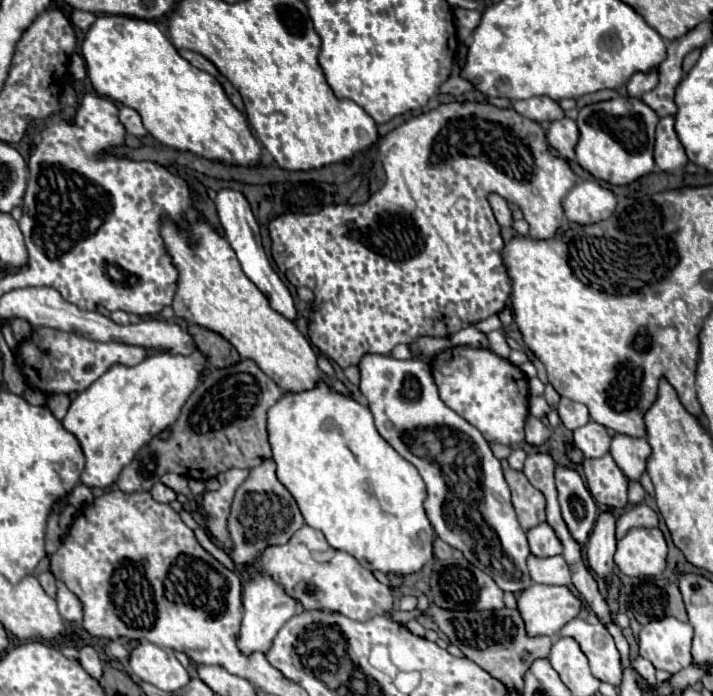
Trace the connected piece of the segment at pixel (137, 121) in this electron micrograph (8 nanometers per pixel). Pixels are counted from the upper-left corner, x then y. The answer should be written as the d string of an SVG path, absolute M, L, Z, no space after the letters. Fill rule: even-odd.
M121 107L121 109L119 109L119 119L121 119L121 123L125 125L127 133L131 133L131 135L135 135L135 137L143 137L143 135L147 133L145 127L143 127L141 115L139 115L135 109L131 109L131 107Z

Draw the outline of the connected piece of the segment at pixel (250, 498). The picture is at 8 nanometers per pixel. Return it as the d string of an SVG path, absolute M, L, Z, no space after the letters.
M265 459L261 465L249 471L249 477L237 489L229 515L229 531L235 543L233 557L237 563L251 563L269 545L281 545L291 539L291 535L303 525L303 515L287 491L287 487L275 475L275 461Z

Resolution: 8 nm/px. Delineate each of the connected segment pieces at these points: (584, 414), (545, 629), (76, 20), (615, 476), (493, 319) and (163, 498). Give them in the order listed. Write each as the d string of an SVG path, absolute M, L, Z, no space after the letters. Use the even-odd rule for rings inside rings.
M561 397L559 405L557 405L557 411L559 411L559 417L561 417L563 425L569 431L575 431L575 429L583 427L585 423L589 423L589 411L587 411L587 407L583 403Z
M533 583L517 599L529 635L555 637L565 623L579 617L583 601L569 587Z
M73 11L71 21L73 21L73 25L75 25L77 31L87 33L89 27L93 25L93 21L95 21L95 15L93 13L87 13L87 11Z
M609 453L599 459L585 459L583 471L595 501L611 509L623 509L627 505L627 477Z
M492 315L491 317L487 318L485 321L480 321L479 323L474 323L471 325L483 333L487 334L494 330L500 330L502 328L502 324L499 320L498 315Z
M155 483L153 487L151 487L151 497L155 499L155 501L159 501L159 503L171 503L171 501L175 501L175 491L173 489L169 489L169 487L165 487L163 483Z

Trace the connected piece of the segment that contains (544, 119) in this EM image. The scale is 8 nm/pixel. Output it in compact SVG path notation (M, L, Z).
M529 97L529 99L519 99L513 103L515 111L519 115L525 115L527 119L533 119L537 123L551 123L555 119L563 119L565 113L559 107L557 101L549 97Z

